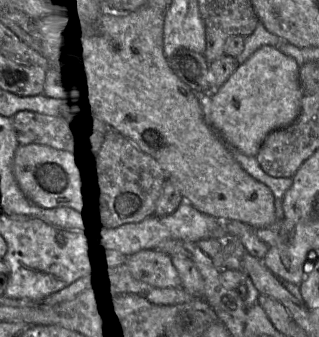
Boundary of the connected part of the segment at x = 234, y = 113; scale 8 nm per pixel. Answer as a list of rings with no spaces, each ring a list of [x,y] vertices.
[[[262,46],[240,64],[228,80],[211,92],[209,124],[228,145],[255,156],[266,136],[292,124],[301,112],[300,66],[278,47]]]

